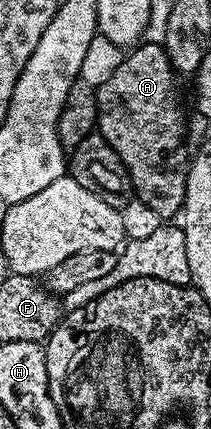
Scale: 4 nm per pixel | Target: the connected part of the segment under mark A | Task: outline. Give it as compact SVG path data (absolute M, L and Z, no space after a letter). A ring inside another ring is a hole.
M144 41L123 56L105 84L95 88L98 133L122 157L135 198L154 209L161 221L175 220L183 212L190 166L176 79L163 46Z

